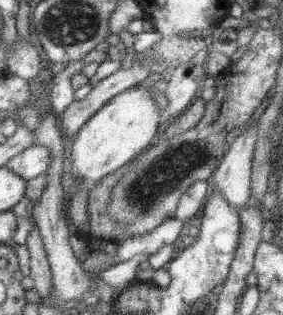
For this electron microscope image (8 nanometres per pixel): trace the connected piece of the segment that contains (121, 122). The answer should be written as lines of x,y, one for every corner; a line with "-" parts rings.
130,87
112,97
80,127
70,147
70,175
80,177
84,183
96,183
102,177
139,156
156,140
161,111
151,99
147,89

